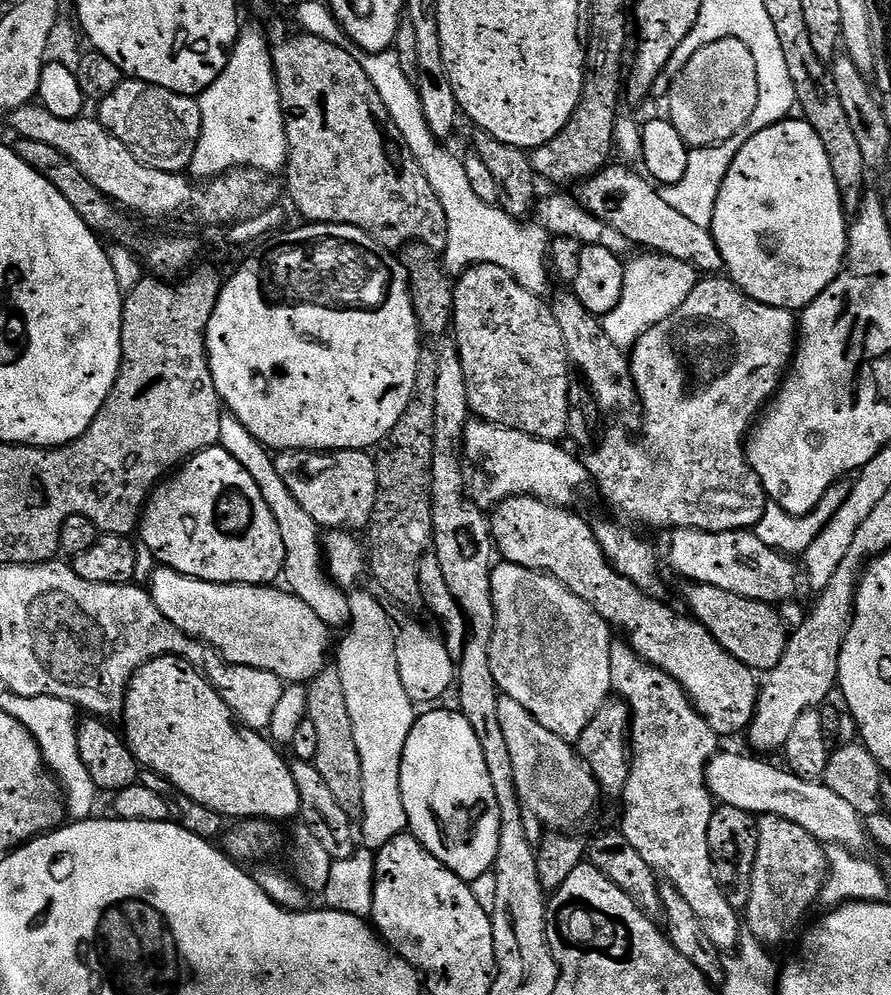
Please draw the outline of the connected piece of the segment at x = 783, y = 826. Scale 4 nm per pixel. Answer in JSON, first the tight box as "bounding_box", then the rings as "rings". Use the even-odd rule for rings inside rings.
{"bounding_box":[746,816,828,946],"rings":[[[762,816],[756,820],[756,857],[754,858],[754,874],[752,875],[752,885],[750,886],[750,894],[748,895],[748,907],[746,909],[746,915],[748,915],[748,920],[746,916],[746,928],[747,931],[750,931],[754,934],[754,938],[758,938],[760,943],[765,946],[773,946],[772,944],[780,944],[783,942],[784,939],[787,938],[788,935],[791,934],[792,931],[795,930],[796,927],[799,926],[800,923],[804,920],[804,915],[807,914],[808,911],[811,910],[812,907],[817,907],[819,898],[820,898],[820,891],[824,888],[824,881],[828,879],[828,855],[826,853],[825,845],[821,844],[819,840],[815,840],[811,834],[809,834],[806,830],[802,830],[802,826],[798,826],[794,822],[790,822],[786,818],[778,818],[777,816]]]}

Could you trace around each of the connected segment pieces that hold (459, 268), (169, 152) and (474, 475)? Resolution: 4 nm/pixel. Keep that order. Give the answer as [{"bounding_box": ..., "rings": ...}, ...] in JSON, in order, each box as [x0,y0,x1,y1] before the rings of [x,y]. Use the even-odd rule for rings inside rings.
[{"bounding_box":[359,49,550,293],"rings":[[[395,49],[363,53],[359,61],[370,82],[374,82],[378,96],[383,99],[392,124],[402,134],[407,148],[426,174],[431,188],[438,194],[442,208],[446,210],[447,238],[444,241],[446,248],[442,251],[442,259],[448,276],[459,278],[465,268],[473,268],[476,264],[497,264],[522,286],[526,286],[526,290],[543,293],[543,288],[548,284],[548,276],[550,278],[550,268],[546,263],[550,233],[539,223],[521,222],[509,216],[500,206],[482,202],[474,194],[463,159],[444,149],[441,141],[430,130],[425,115],[422,114],[420,95],[416,92],[411,77],[402,70],[401,60]]]},{"bounding_box":[98,78,202,173],"rings":[[[131,78],[121,79],[109,96],[99,101],[98,119],[146,166],[154,170],[187,173],[193,167],[194,150],[200,141],[202,114],[199,99],[183,96],[162,86]]]},{"bounding_box":[462,418,590,510],"rings":[[[479,418],[469,419],[468,424],[464,427],[464,435],[462,437],[462,459],[466,465],[466,480],[470,485],[470,495],[472,501],[476,503],[482,510],[495,509],[497,504],[501,504],[504,500],[510,499],[511,496],[533,496],[539,500],[544,500],[547,504],[558,504],[561,506],[572,506],[576,500],[576,491],[585,483],[589,483],[590,477],[588,475],[588,469],[584,467],[583,463],[579,459],[575,460],[566,449],[560,448],[559,443],[551,440],[539,440],[534,438],[530,434],[522,434],[522,430],[510,430],[506,426],[498,426],[497,424],[488,424],[485,420]]]}]

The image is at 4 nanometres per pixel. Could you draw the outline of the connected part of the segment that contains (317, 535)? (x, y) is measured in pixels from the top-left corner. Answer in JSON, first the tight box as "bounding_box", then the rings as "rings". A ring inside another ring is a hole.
{"bounding_box":[219,414,352,629],"rings":[[[225,414],[222,418],[222,430],[220,431],[219,447],[224,448],[231,456],[242,462],[244,469],[254,478],[258,490],[262,490],[262,498],[266,498],[266,506],[270,506],[270,514],[274,514],[274,522],[278,522],[278,530],[282,534],[282,546],[284,547],[284,570],[283,579],[288,579],[287,587],[293,596],[298,597],[329,629],[347,629],[352,622],[350,610],[350,596],[345,589],[338,584],[332,583],[331,576],[325,568],[325,558],[322,551],[322,529],[319,524],[298,506],[294,494],[286,490],[286,482],[276,469],[275,459],[270,455],[269,449],[254,438],[240,422],[231,414]],[[269,456],[269,457],[268,457]]]}

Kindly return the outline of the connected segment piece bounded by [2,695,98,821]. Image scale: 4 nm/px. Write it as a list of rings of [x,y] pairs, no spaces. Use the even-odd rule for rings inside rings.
[[[9,695],[7,699],[8,701],[3,701],[2,707],[6,710],[6,714],[22,722],[26,730],[30,730],[30,734],[36,739],[40,753],[44,755],[45,765],[50,769],[51,775],[56,777],[66,797],[67,815],[73,821],[89,819],[93,815],[92,807],[96,804],[98,789],[96,783],[90,778],[86,766],[82,766],[82,758],[78,754],[78,738],[76,737],[78,709],[76,705],[53,696],[26,698]]]

